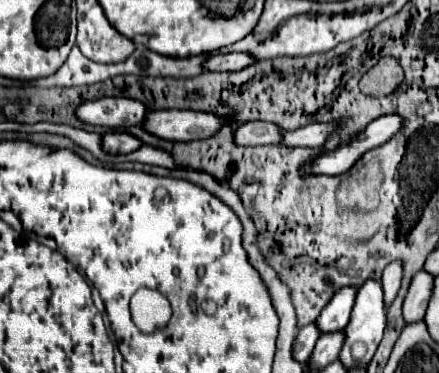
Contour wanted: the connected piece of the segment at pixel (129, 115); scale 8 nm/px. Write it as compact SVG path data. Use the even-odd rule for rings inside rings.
M103 97L97 101L81 103L77 111L79 119L91 125L103 125L111 129L141 125L147 117L147 107L129 97Z

